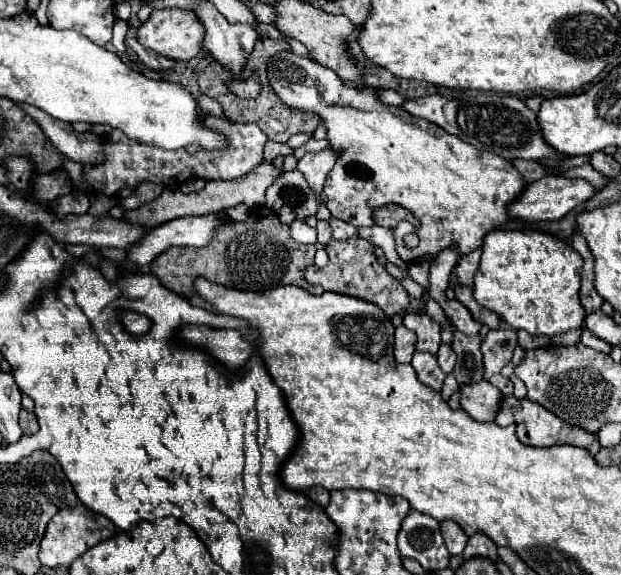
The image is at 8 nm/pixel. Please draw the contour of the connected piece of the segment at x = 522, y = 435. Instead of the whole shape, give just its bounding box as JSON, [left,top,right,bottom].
[493,396,599,454]

